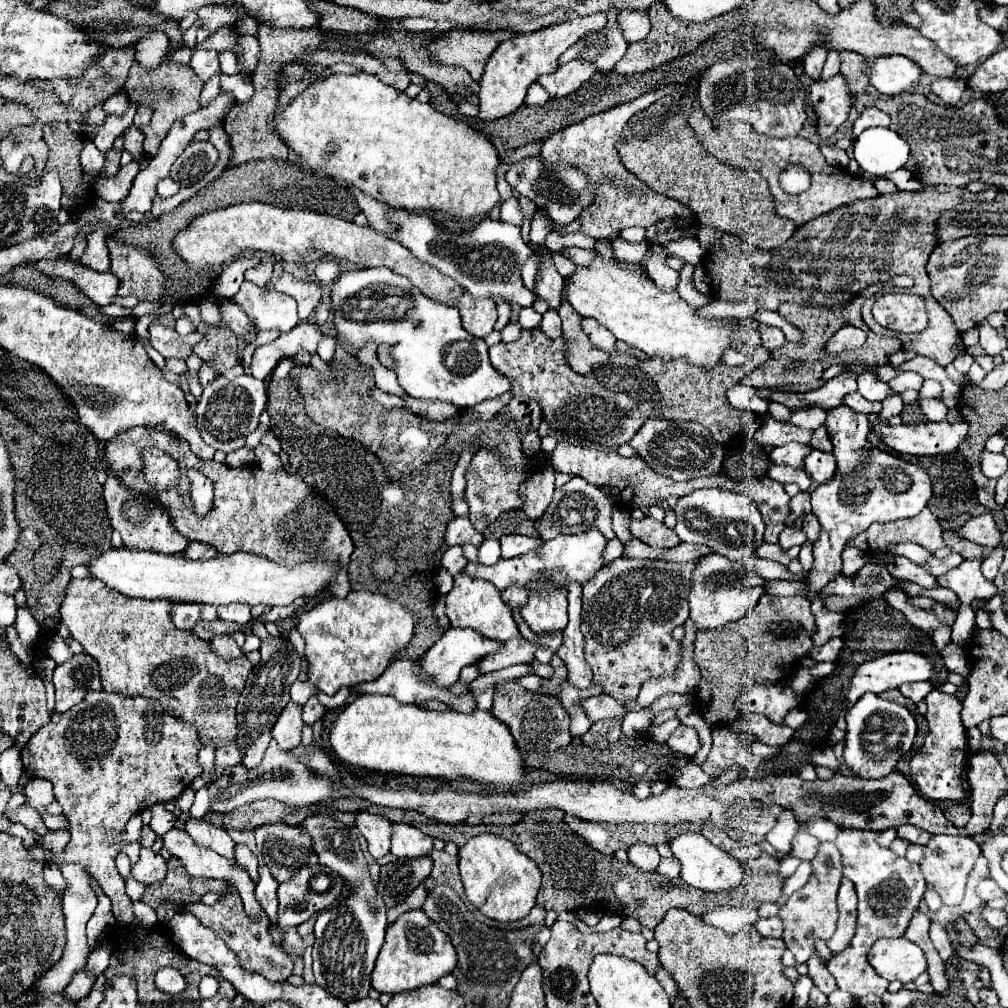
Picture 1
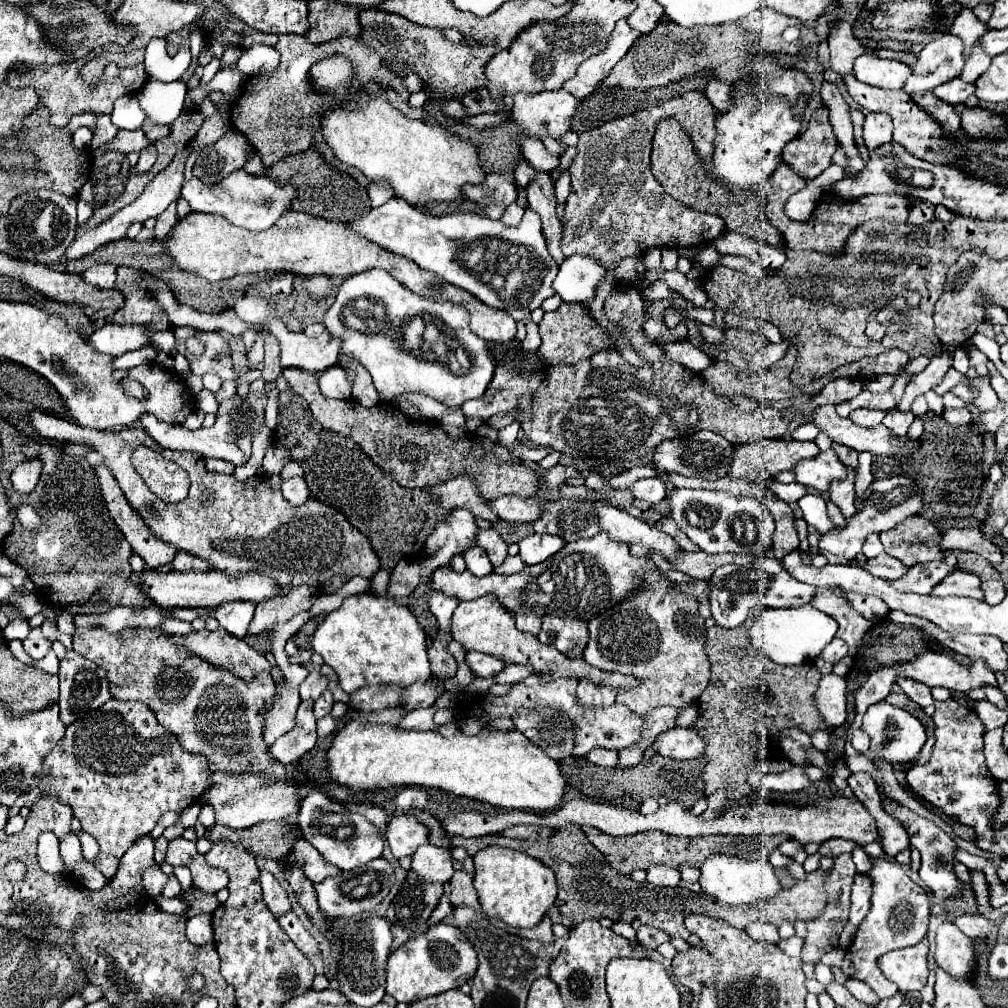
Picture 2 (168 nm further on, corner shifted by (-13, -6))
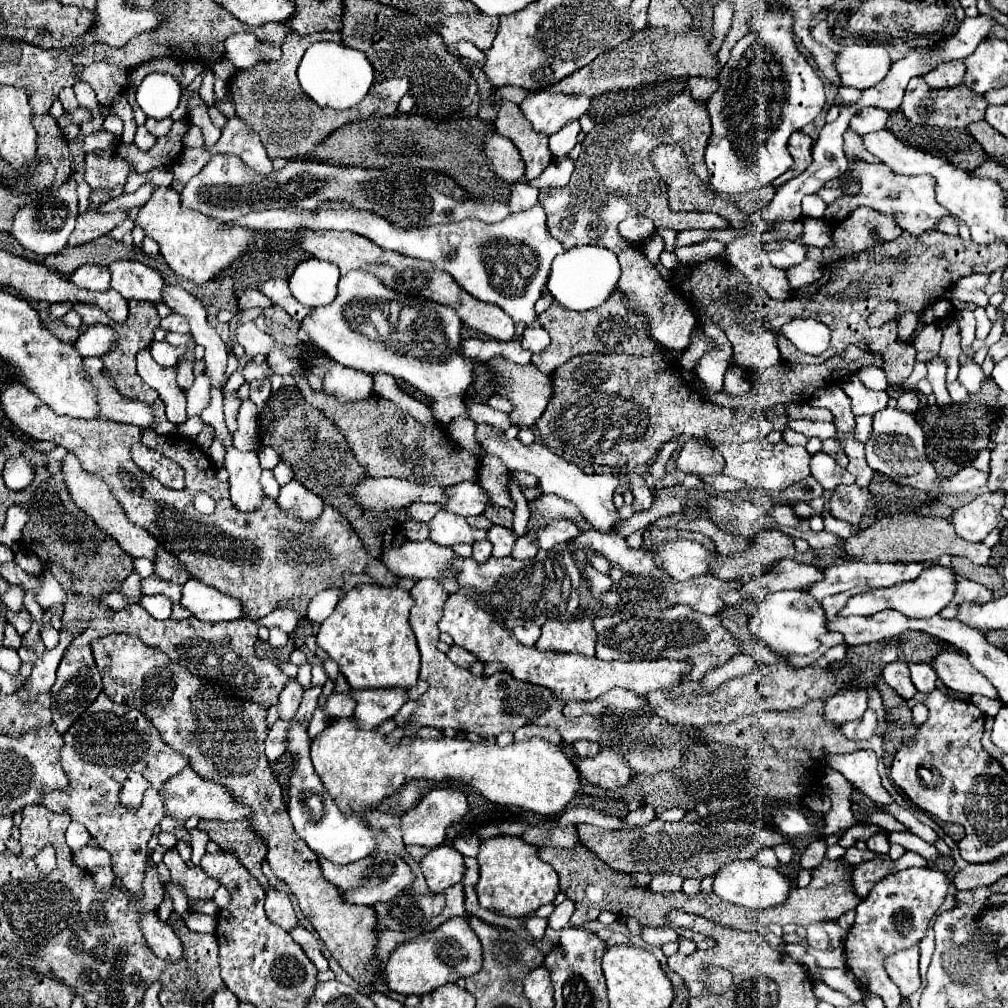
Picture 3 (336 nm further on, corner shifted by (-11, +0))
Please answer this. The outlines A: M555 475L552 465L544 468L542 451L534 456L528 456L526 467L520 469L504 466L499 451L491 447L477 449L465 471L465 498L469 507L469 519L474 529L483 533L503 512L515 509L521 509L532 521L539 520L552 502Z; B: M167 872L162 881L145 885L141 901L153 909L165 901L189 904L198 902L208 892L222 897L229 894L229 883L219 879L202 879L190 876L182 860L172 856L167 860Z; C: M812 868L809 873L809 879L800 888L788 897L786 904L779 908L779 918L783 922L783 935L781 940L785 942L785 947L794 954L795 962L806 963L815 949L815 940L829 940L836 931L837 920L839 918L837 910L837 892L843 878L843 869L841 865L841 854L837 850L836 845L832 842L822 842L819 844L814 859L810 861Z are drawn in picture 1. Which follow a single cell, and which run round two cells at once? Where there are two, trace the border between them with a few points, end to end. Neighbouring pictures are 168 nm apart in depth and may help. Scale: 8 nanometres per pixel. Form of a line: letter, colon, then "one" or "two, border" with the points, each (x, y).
A: two, border (545, 468), (534, 473), (520, 487), (522, 497), (521, 509)
B: one
C: one

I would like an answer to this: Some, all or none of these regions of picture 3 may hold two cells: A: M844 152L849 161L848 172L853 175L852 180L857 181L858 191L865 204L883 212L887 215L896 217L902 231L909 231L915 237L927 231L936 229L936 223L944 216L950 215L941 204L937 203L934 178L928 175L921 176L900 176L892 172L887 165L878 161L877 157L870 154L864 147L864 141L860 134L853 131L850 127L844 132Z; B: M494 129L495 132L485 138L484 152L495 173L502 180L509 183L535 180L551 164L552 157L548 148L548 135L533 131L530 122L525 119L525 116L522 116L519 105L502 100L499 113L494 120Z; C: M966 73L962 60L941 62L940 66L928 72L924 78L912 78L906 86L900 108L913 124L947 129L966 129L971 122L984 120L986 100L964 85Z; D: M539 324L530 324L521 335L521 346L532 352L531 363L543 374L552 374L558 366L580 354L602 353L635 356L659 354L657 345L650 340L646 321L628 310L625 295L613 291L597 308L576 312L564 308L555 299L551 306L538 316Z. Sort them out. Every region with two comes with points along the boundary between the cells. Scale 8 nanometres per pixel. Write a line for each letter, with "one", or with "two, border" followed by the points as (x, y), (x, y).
A: two, border (878, 162), (855, 158), (851, 162), (852, 168), (848, 171)
B: two, border (495, 132), (506, 137), (520, 153), (525, 167), (523, 179)
C: two, border (924, 78), (924, 81), (930, 87), (954, 87), (961, 83), (963, 84)
D: two, border (541, 325), (548, 333), (549, 343), (541, 351), (532, 353)

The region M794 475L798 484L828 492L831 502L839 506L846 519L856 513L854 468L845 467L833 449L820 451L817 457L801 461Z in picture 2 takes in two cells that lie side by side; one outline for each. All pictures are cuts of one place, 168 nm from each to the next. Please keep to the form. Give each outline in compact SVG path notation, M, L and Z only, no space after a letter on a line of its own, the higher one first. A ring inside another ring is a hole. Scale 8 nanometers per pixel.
M833 449L820 451L817 457L801 461L794 469L798 484L812 486L819 492L828 492L831 482L846 479L846 467Z
M846 467L846 472L846 479L831 482L828 493L831 502L839 506L841 514L848 519L854 516L857 509L856 505L854 505L856 499L854 489L854 468Z

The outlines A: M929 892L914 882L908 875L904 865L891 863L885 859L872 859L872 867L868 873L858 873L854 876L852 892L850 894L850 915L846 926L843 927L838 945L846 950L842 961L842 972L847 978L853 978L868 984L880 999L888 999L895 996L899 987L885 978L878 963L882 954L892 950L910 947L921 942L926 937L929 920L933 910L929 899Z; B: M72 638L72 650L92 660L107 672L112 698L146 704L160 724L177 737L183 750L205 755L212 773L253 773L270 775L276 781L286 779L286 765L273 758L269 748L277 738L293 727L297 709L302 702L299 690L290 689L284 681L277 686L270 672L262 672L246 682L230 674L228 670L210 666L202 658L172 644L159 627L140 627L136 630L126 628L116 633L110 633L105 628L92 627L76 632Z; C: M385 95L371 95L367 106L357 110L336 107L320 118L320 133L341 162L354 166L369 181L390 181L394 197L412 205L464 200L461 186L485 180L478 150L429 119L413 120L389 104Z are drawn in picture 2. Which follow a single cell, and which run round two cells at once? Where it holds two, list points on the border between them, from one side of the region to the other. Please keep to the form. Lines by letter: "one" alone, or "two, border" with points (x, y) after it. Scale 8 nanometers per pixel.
A: two, border (868, 873), (867, 875), (871, 881), (869, 909), (854, 932), (852, 941), (847, 949)
B: two, border (278, 686), (275, 691), (273, 704), (263, 714), (262, 737), (269, 747)
C: one

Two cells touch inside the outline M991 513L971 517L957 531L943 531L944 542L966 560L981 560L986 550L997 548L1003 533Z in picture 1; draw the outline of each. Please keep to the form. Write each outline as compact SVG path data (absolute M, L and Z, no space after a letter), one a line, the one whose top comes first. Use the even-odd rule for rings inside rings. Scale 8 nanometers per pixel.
M991 513L973 516L957 530L957 533L962 538L975 542L979 544L979 547L990 551L997 548L1003 538L1003 533L994 521Z
M943 531L943 537L944 542L952 548L952 551L957 552L963 559L983 561L983 554L986 551L984 547L979 547L979 544L962 538L957 531Z

